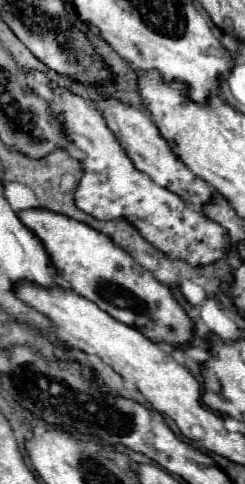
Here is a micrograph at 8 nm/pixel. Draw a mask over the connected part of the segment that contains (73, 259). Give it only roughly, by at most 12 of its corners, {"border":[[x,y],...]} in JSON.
{"border":[[45,209],[17,211],[79,295],[153,341],[193,321],[107,235]]}

